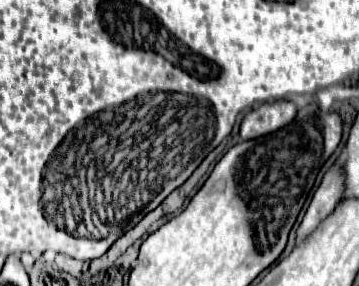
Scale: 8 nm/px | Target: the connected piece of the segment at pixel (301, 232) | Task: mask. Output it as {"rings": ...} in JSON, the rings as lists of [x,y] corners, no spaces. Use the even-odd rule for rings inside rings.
{"rings":[[[332,168],[326,172],[320,188],[316,190],[308,212],[296,232],[296,242],[304,242],[336,208],[338,204],[338,194],[342,194],[342,186],[338,186],[338,174],[342,174],[340,168]]]}

